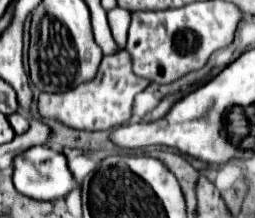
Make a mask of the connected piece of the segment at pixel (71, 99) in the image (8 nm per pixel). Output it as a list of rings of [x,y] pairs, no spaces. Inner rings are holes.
[[[126,50],[118,54],[104,56],[98,68],[98,74],[88,84],[80,84],[70,92],[62,94],[40,94],[38,98],[38,114],[42,118],[58,120],[60,124],[76,130],[112,130],[130,120],[132,100],[138,92],[142,92],[150,82],[136,76],[132,72],[132,62]]]

